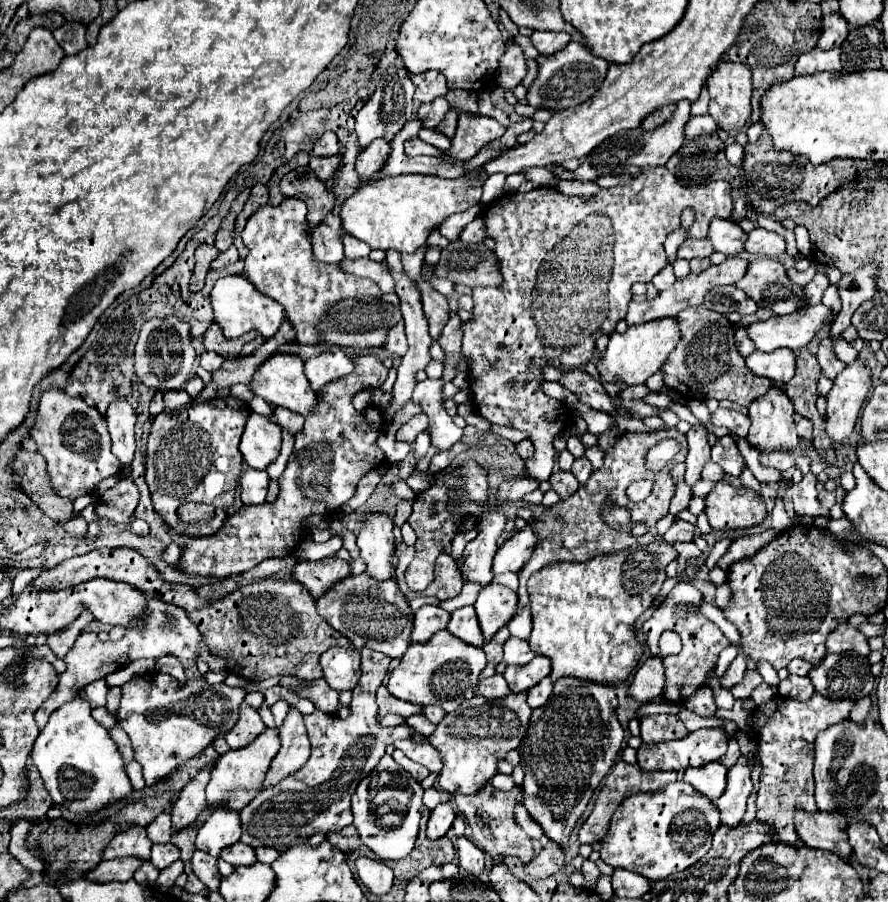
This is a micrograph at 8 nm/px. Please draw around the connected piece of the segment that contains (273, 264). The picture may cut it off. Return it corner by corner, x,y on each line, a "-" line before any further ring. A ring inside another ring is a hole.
284,198
278,206
270,202
258,208
246,222
242,240
250,250
246,256
246,278
266,296
278,300
296,330
300,344
320,344
318,324
330,306
342,298
381,297
378,285
369,278
346,274
340,264
320,264
312,254
312,236
308,232
306,204
300,198

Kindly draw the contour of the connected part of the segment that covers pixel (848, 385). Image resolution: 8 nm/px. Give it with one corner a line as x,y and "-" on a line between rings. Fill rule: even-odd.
860,360
846,366
842,374
836,376
832,390
828,392
826,406
826,434
834,444
842,444
854,430
862,402
872,386
870,372

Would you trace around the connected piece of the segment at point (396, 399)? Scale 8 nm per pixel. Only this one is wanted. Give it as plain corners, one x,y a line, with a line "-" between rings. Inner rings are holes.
388,250
386,252
386,264
388,268
392,270
392,276
396,280
396,294
400,298
400,310
402,310
402,318
404,318
404,324
406,324
406,336
408,336
408,352
402,356
402,362
400,366
396,368
398,370
398,378
396,378
396,384
394,384
394,390
392,390
392,400
390,404
382,410
384,418
386,420
394,420
396,414
410,402
412,398
412,392
414,392
414,386
416,386
416,372
424,370
430,362
430,346
432,346
432,338
430,338
430,332
428,332
428,324
426,324
426,316
424,316
424,310
422,310
422,302
420,302
420,292
416,288
414,282
410,282
406,278
406,274
402,272
402,264
400,264
400,252
394,252
394,250

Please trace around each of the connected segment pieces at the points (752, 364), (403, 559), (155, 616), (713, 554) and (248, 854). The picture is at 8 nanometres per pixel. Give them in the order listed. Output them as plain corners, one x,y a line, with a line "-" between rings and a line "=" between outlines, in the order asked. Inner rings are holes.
778,348
770,354
754,350
754,354
746,358
746,364
754,374
766,376
780,384
786,384
796,372
796,356
790,348
=
400,542
398,548
396,548
396,554
398,554
398,570
396,570
398,586
400,586
400,590
406,594
406,598
412,600
416,594
408,588
408,584
406,584
406,580
404,580
404,570
408,568
408,564
410,564
412,558
414,558
414,546
406,546
404,542
=
150,598
146,604
146,612
140,616
140,620
144,622
144,626
142,628
130,626
118,642
110,642
110,640
102,642
94,632
82,632
78,636
74,648
70,648
70,652
64,658
68,668
66,668
66,672
60,674
58,688
44,701
42,707
34,715
40,729
44,728
54,708
59,708
66,700
70,700
72,690
78,692
86,684
90,684
98,678
104,678
110,672
116,672
122,664
128,664
128,662
134,662
140,658
156,660
162,656
174,656
178,660
206,660
206,664
210,666
212,672
220,672
220,674
226,672
226,660
208,652
206,642
202,640
202,636
198,632
198,626
186,616
186,612
182,612
182,608
=
720,538
720,540
716,540
716,544
714,544
714,546
710,548
710,552
708,552
706,566
708,566
708,568
717,566
718,560
720,560
722,554
728,550
728,546
730,546
730,540
728,540
728,538
=
236,842
230,848
224,848
220,852
220,858
224,858
226,862
230,862
232,866
250,866
250,864
256,862
254,848
252,846
246,846
242,842

